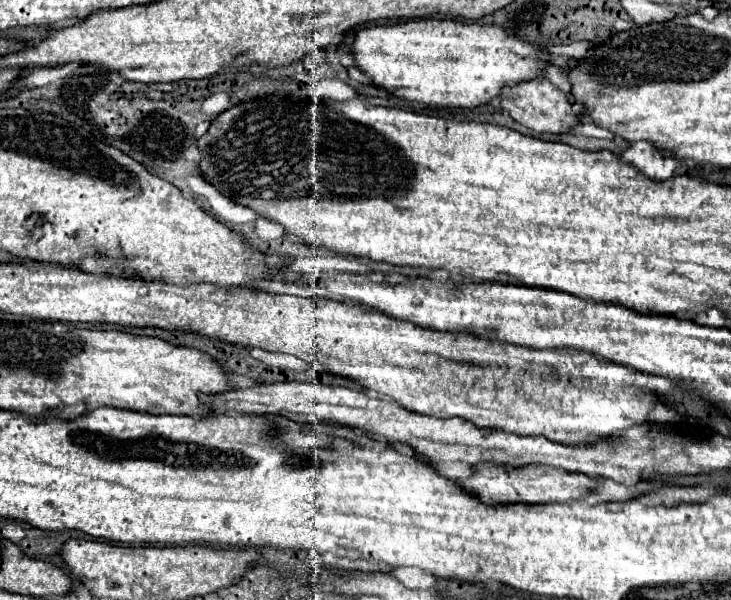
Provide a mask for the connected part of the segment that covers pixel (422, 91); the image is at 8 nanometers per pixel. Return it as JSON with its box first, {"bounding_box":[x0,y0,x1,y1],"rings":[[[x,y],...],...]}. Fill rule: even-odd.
{"bounding_box":[350,20,548,108],"rings":[[[408,20],[398,24],[362,26],[356,30],[350,52],[356,68],[360,68],[374,86],[410,102],[446,108],[474,108],[488,104],[492,98],[500,96],[502,86],[536,78],[540,70],[548,66],[538,48],[506,34],[500,26],[466,24],[458,20]]]}

